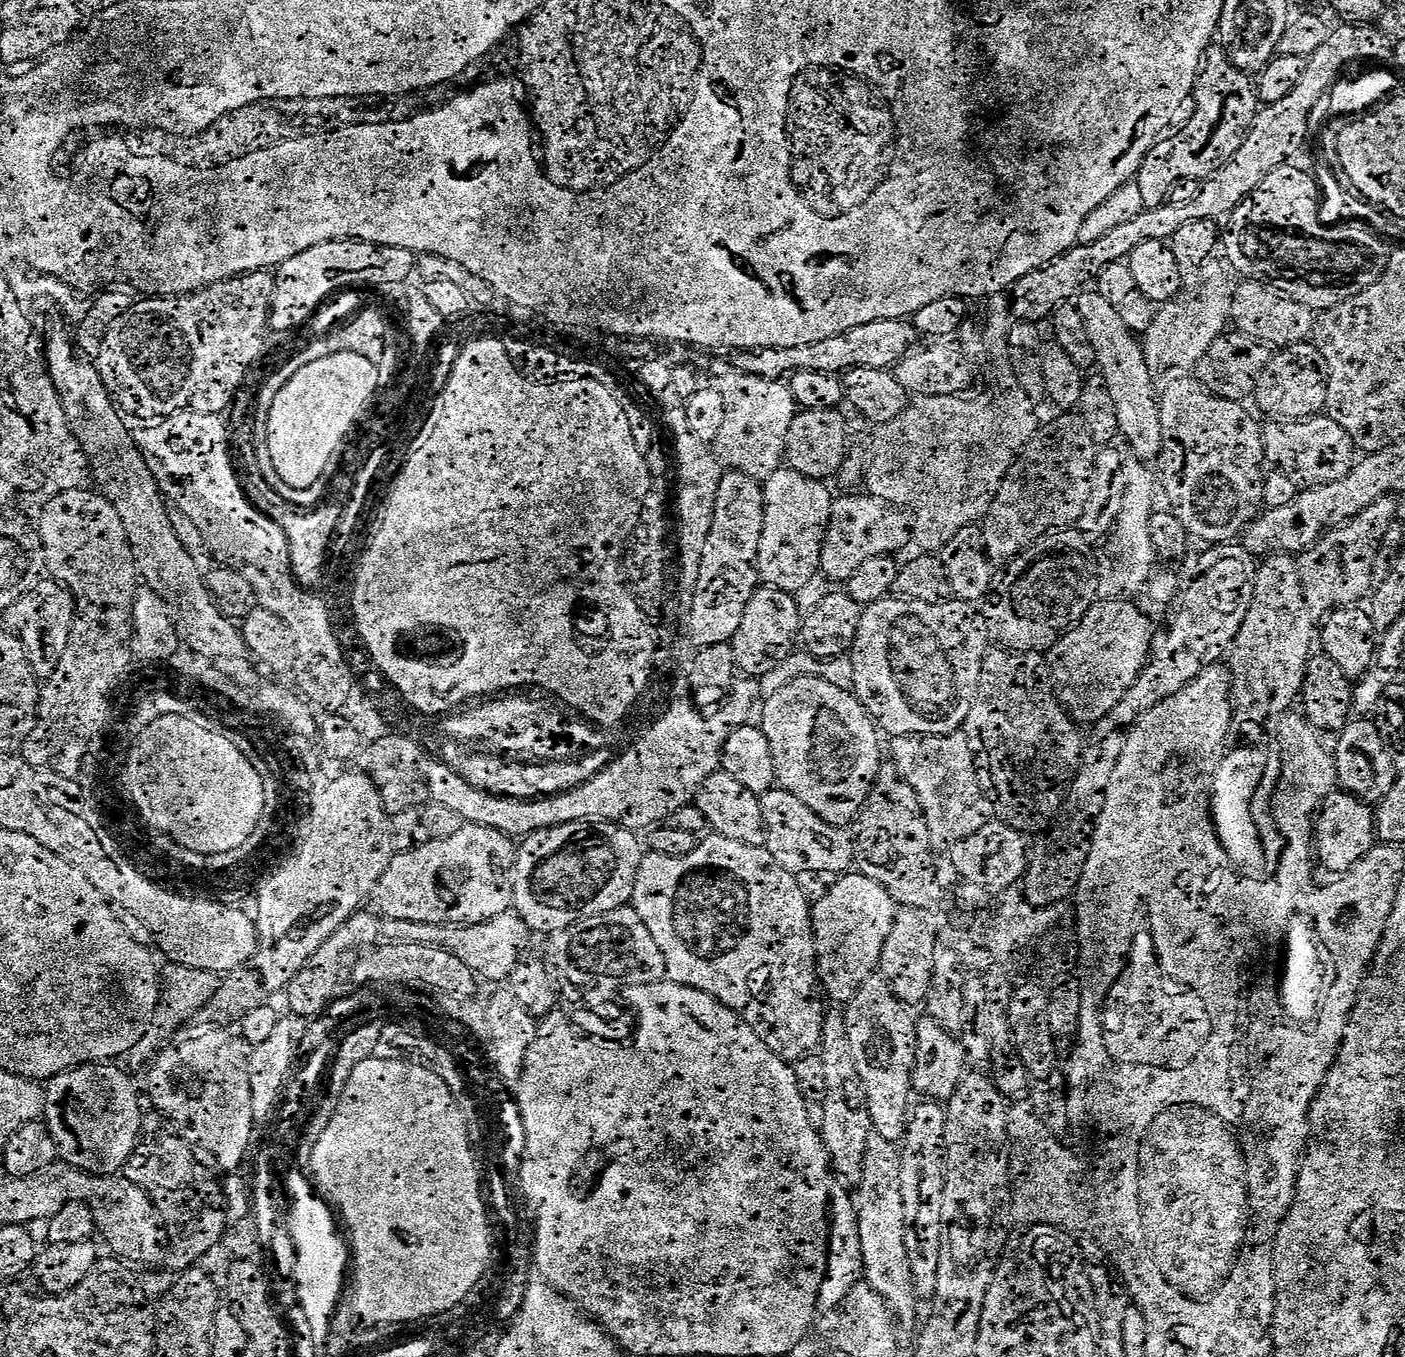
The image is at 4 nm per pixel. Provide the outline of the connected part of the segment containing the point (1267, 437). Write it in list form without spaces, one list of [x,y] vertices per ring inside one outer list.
[[[1327,414],[1311,416],[1308,420],[1272,420],[1263,425],[1262,431],[1265,461],[1275,471],[1286,474],[1286,478],[1294,478],[1301,490],[1346,478],[1358,460],[1358,449],[1350,434]]]

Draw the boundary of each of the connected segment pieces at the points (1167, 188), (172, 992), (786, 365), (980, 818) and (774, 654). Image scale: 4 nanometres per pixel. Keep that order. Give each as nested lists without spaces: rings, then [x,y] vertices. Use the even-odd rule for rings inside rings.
[[[1223,47],[1208,49],[1196,76],[1196,89],[1192,91],[1191,103],[1196,103],[1192,117],[1184,124],[1184,129],[1176,136],[1172,149],[1165,156],[1149,154],[1140,163],[1134,183],[1142,194],[1145,208],[1158,208],[1169,199],[1177,180],[1205,181],[1238,154],[1238,146],[1246,138],[1256,121],[1258,97],[1253,77],[1238,70],[1228,59]]]
[[[168,962],[165,965],[161,967],[159,1004],[155,1008],[148,1034],[141,1038],[137,1046],[130,1049],[126,1057],[127,1069],[134,1074],[140,1070],[142,1072],[192,1018],[194,1020],[199,1017],[201,1010],[211,998],[214,998],[223,984],[223,977],[217,972],[195,970],[193,967],[174,962]]]
[[[904,318],[899,320],[875,320],[874,322],[866,322],[865,324],[854,326],[850,330],[843,332],[841,336],[831,336],[822,342],[811,345],[811,347],[799,350],[794,348],[777,348],[778,353],[780,353],[778,370],[781,374],[791,374],[797,371],[800,365],[811,365],[811,367],[818,369],[820,372],[831,372],[833,374],[843,373],[843,368],[872,368],[868,370],[880,370],[876,368],[884,368],[887,364],[888,367],[895,365],[896,359],[906,352],[910,346],[908,328],[910,332],[909,321]]]
[[[953,726],[941,732],[926,730],[894,732],[887,737],[887,740],[887,755],[902,774],[910,794],[914,794],[914,802],[918,802],[918,814],[922,814],[924,836],[928,839],[929,845],[943,846],[954,842],[954,838],[962,838],[962,834],[970,834],[970,830],[978,830],[978,826],[989,820],[990,813],[978,790],[978,782],[972,773],[972,763],[966,754],[964,734],[959,727]]]
[[[760,586],[750,602],[746,602],[742,626],[738,626],[730,641],[736,667],[745,677],[764,678],[767,672],[774,671],[791,654],[796,640],[798,644],[802,632],[802,611],[796,600],[797,597],[791,592]]]

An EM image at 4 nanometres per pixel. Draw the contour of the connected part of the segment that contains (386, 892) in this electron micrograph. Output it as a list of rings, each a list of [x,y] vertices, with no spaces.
[[[470,824],[462,826],[454,838],[446,838],[446,842],[429,842],[397,855],[378,889],[383,915],[390,920],[462,928],[511,913],[516,849],[513,837]]]

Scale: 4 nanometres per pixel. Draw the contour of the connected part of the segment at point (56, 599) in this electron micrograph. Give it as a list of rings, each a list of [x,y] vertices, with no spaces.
[[[45,578],[39,580],[29,592],[3,609],[3,627],[20,640],[28,659],[33,677],[41,681],[49,680],[66,654],[66,642],[70,642],[72,623],[76,617],[76,600],[72,593],[58,581]]]

